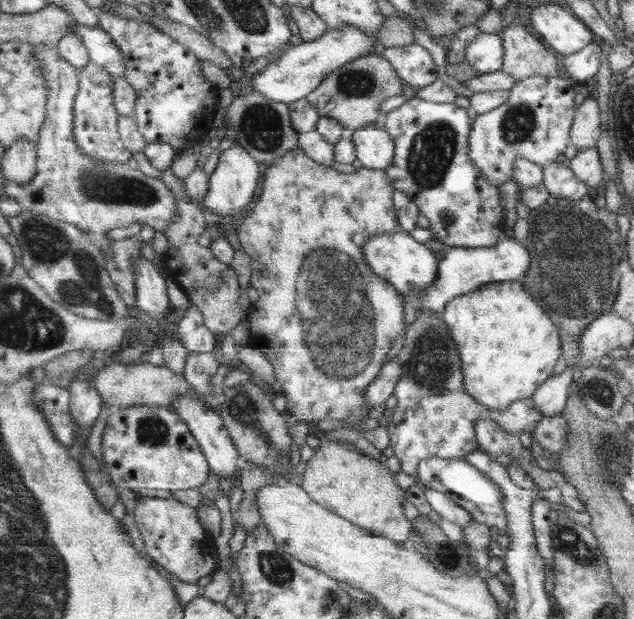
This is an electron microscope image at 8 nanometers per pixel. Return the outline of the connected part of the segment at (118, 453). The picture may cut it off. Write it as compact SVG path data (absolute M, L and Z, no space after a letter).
M158 405L118 407L110 413L101 448L115 486L140 490L198 489L210 478L211 466L187 422L172 408Z

